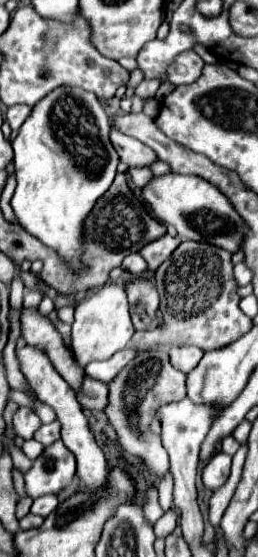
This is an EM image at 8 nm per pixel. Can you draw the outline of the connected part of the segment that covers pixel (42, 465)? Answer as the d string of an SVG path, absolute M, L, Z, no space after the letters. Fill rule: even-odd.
M62 440L54 442L34 460L32 468L24 474L28 496L38 498L44 494L58 494L70 484L76 474L76 460Z

